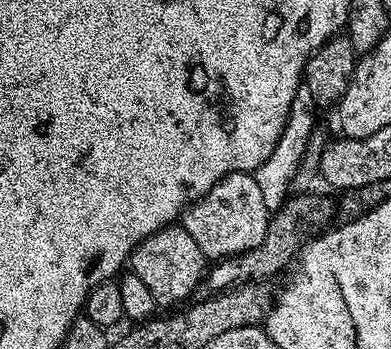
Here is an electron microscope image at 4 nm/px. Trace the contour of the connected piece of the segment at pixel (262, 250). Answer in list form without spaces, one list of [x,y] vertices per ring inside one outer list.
[[[300,194],[289,197],[281,209],[275,211],[268,221],[266,238],[254,250],[244,251],[242,254],[227,256],[217,261],[206,274],[206,286],[209,291],[221,292],[240,288],[242,285],[265,283],[282,271],[301,251],[302,238],[301,224],[307,220],[312,224],[316,220],[316,198],[312,194]]]

